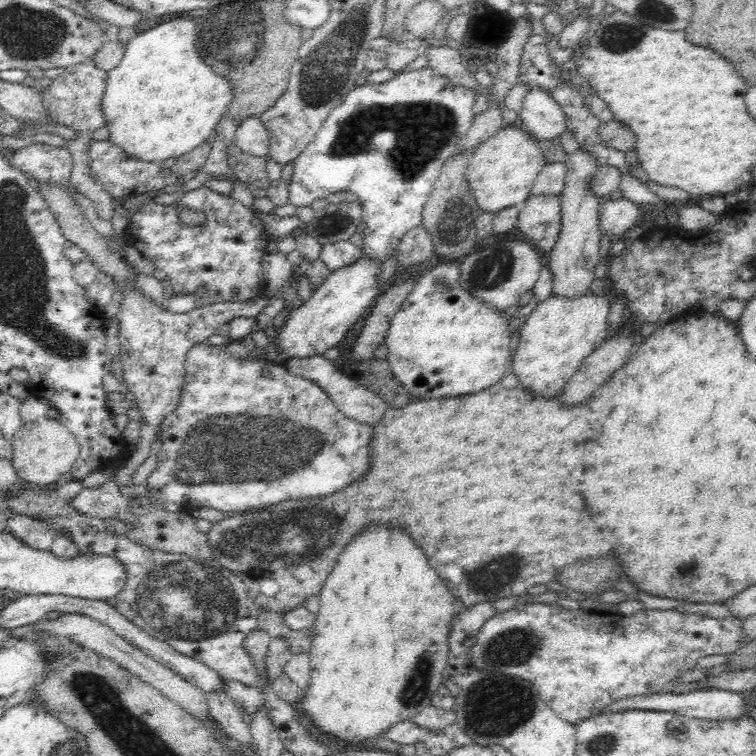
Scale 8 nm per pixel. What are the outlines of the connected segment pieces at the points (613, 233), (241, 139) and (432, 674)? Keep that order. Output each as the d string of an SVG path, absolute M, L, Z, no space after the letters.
M626 198L603 202L600 209L600 230L614 240L622 238L639 220L647 217L642 207Z
M252 116L237 126L234 142L246 154L255 157L268 157L270 140L260 117Z
M368 526L368 528L364 528L362 530L362 534L358 534L358 538L354 538L348 546L346 546L346 550L344 550L344 554L340 554L338 556L338 564L334 566L334 570L332 570L332 574L330 574L330 578L326 578L326 584L322 586L322 590L319 592L320 597L320 610L318 614L315 616L315 623L313 624L315 635L312 641L312 648L310 648L309 657L311 664L311 680L308 685L306 692L301 695L297 706L303 712L308 714L308 718L312 720L312 724L322 732L322 734L330 734L330 736L335 736L338 740L344 740L346 742L346 747L354 747L354 748L363 748L357 747L358 744L365 743L367 745L372 741L371 738L375 738L377 736L382 736L385 733L386 729L389 729L389 726L396 724L397 722L405 721L406 719L412 718L415 714L418 714L418 711L422 710L424 706L428 706L432 704L432 698L436 696L436 692L438 692L438 686L443 684L443 673L446 669L446 662L448 662L448 652L450 652L450 645L448 645L448 634L450 634L450 624L452 624L452 620L456 618L457 614L460 610L463 610L463 603L458 600L458 598L454 598L448 590L446 590L446 586L444 586L444 582L442 580L438 580L438 574L436 574L436 570L430 566L430 562L426 560L426 554L422 552L422 548L418 548L418 544L410 538L410 534L406 534L404 530L390 530L390 528L384 528L384 526Z

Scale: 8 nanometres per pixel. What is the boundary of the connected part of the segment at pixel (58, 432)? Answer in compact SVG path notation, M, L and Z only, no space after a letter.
M44 416L36 422L28 422L21 424L20 428L16 430L12 442L12 460L11 463L16 469L18 478L22 481L33 483L34 485L48 485L55 483L62 479L66 473L70 473L73 464L78 458L80 452L80 445L78 439L70 432L58 419L50 419Z

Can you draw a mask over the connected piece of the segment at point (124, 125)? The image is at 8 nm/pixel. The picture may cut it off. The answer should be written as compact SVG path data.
M190 16L178 17L155 25L149 30L143 30L135 34L132 36L132 39L125 44L125 54L121 62L113 70L107 72L106 89L104 90L102 98L101 110L105 117L105 126L108 127L110 131L109 140L114 145L122 147L122 149L126 151L126 155L130 155L130 157L134 157L134 159L162 162L167 158L178 158L204 143L215 130L218 122L225 116L224 114L228 113L228 107L230 107L231 101L234 99L233 85L226 78L215 74L214 70L206 65L206 62L202 62L202 58L200 58L196 48L195 26L196 23L194 23Z

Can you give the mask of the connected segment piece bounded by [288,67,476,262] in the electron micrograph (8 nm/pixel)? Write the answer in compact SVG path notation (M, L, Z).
M429 67L422 68L421 70L406 69L396 72L396 75L391 80L388 80L388 82L384 82L384 84L365 83L363 86L356 86L353 90L350 90L339 106L330 110L326 121L322 124L320 131L314 136L312 142L309 142L306 148L293 160L294 170L288 184L288 193L290 193L288 203L294 204L298 208L300 206L309 206L317 199L323 199L330 194L338 192L352 192L356 194L358 201L363 207L362 218L364 226L360 230L363 235L362 254L364 257L374 261L385 262L393 254L394 248L398 246L400 239L404 238L404 235L411 228L421 224L424 204L428 201L432 190L434 190L441 166L454 153L457 142L469 132L473 124L472 107L475 102L476 96L473 89L468 89L461 85L456 86L448 78L442 77Z

